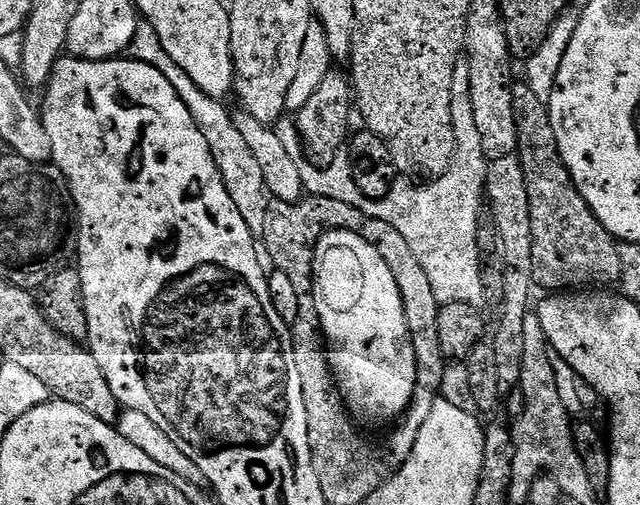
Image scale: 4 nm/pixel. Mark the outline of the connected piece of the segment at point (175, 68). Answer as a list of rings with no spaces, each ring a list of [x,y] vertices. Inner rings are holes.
[[[148,24],[138,25],[128,53],[136,61],[146,62],[155,68],[159,68],[159,72],[163,72],[163,76],[167,76],[167,80],[171,80],[171,84],[180,92],[181,98],[193,114],[193,119],[197,121],[201,131],[205,134],[205,139],[211,148],[213,157],[217,159],[217,167],[221,169],[223,180],[227,184],[227,188],[231,192],[243,220],[247,220],[247,224],[253,229],[254,235],[264,235],[269,228],[271,209],[271,195],[268,184],[264,180],[259,161],[255,158],[255,154],[251,152],[251,148],[247,146],[246,140],[243,140],[239,128],[236,127],[234,115],[229,115],[225,111],[224,105],[226,103],[212,98],[207,92],[203,92],[197,87],[195,80],[167,54],[153,26]]]

